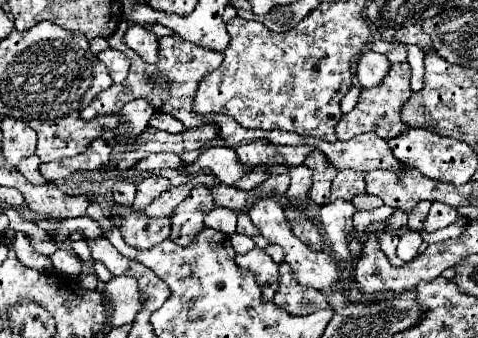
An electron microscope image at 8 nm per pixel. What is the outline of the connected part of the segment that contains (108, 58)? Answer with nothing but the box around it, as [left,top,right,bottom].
[97,49,129,83]

